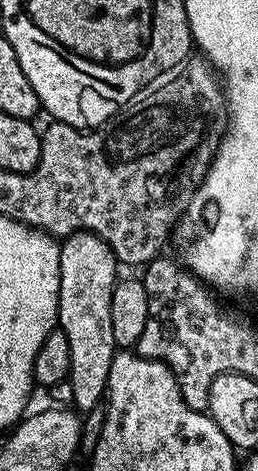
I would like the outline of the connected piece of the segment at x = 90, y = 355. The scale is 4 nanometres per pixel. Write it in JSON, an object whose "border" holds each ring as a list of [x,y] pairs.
{"border":[[[89,231],[64,236],[61,248],[61,280],[57,298],[59,330],[67,333],[71,345],[69,382],[74,389],[72,406],[84,413],[102,404],[105,386],[111,373],[111,361],[117,343],[112,336],[111,301],[113,288],[119,282],[119,264],[113,250]]]}

